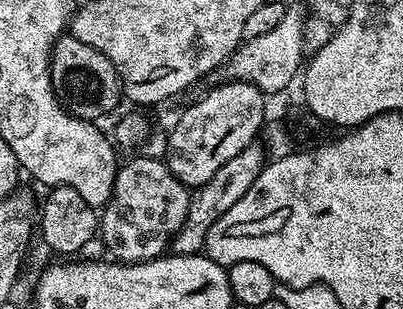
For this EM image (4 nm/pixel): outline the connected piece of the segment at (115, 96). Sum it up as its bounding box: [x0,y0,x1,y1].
[51,35,121,122]

